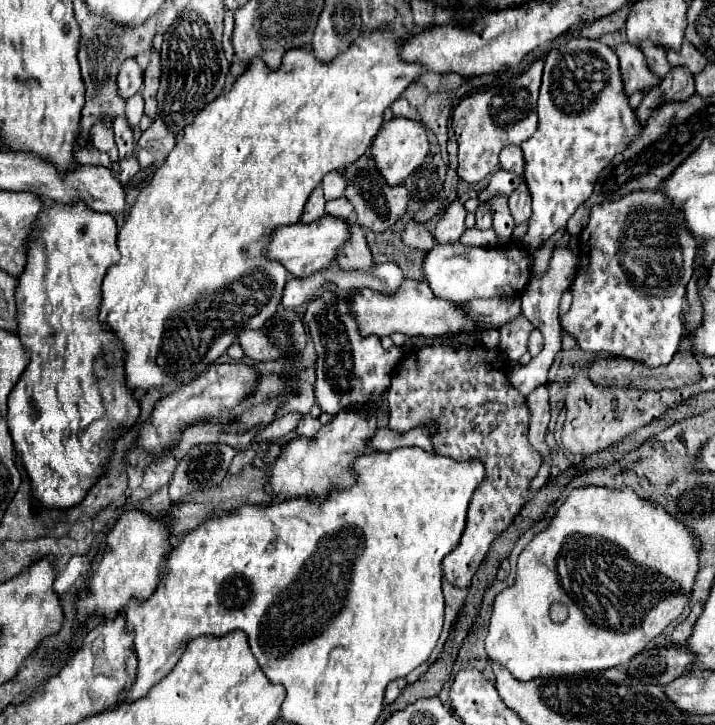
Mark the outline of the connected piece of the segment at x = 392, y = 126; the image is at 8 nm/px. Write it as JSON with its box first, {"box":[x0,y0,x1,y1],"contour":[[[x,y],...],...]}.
{"box":[369,118,429,184],"contour":[[[393,118],[393,120],[387,120],[383,126],[381,126],[381,132],[375,136],[371,148],[369,148],[369,154],[371,158],[377,162],[383,178],[387,180],[387,184],[401,184],[427,156],[429,152],[429,142],[427,142],[427,132],[425,132],[425,126],[417,120],[411,120],[411,118]]]}

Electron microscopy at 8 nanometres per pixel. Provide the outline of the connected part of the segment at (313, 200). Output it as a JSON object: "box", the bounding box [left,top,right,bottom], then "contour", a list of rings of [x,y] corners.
{"box":[301,186,325,222],"contour":[[[317,186],[307,204],[305,204],[305,210],[303,210],[303,216],[301,216],[301,222],[313,222],[317,218],[321,218],[325,214],[325,198],[323,198],[323,188]]]}

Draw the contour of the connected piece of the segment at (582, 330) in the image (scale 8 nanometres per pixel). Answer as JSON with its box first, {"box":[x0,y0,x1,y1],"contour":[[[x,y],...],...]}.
{"box":[561,190,697,366],"contour":[[[645,190],[645,192],[633,192],[627,194],[625,198],[617,200],[617,202],[603,202],[593,206],[591,210],[591,220],[589,224],[583,228],[581,232],[581,250],[585,250],[585,260],[581,260],[579,254],[579,270],[577,276],[571,284],[571,294],[573,294],[573,304],[569,308],[567,314],[561,316],[561,328],[569,334],[573,334],[577,338],[577,344],[585,350],[585,352],[607,352],[611,356],[621,356],[621,358],[631,358],[631,360],[639,360],[647,366],[661,366],[661,364],[669,364],[673,354],[677,352],[681,334],[683,334],[683,324],[681,324],[681,310],[683,310],[683,296],[685,296],[685,288],[687,282],[693,276],[693,260],[695,260],[695,246],[697,240],[689,234],[689,230],[685,228],[677,208],[673,208],[673,204],[669,200],[665,200],[665,196],[661,192],[653,192],[653,190]]]}

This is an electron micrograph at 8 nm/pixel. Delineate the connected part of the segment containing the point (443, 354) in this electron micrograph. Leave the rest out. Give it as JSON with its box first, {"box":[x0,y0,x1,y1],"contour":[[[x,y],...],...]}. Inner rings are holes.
{"box":[389,344,541,588],"contour":[[[433,344],[421,348],[415,356],[409,356],[401,360],[393,372],[391,388],[389,388],[389,428],[397,432],[411,430],[419,424],[431,424],[437,422],[437,432],[433,434],[433,446],[435,452],[441,456],[449,456],[453,460],[469,460],[479,458],[487,472],[485,480],[477,488],[477,492],[471,498],[469,512],[467,512],[467,526],[461,536],[459,546],[445,556],[443,560],[443,576],[447,582],[451,582],[457,588],[469,588],[471,578],[475,576],[479,564],[483,562],[491,542],[511,524],[511,520],[517,516],[521,506],[529,500],[529,482],[541,468],[541,454],[529,444],[527,432],[529,432],[529,406],[525,398],[513,390],[513,386],[507,380],[509,362],[501,358],[499,350],[489,350],[485,346],[477,348],[453,348],[445,344]]]}

